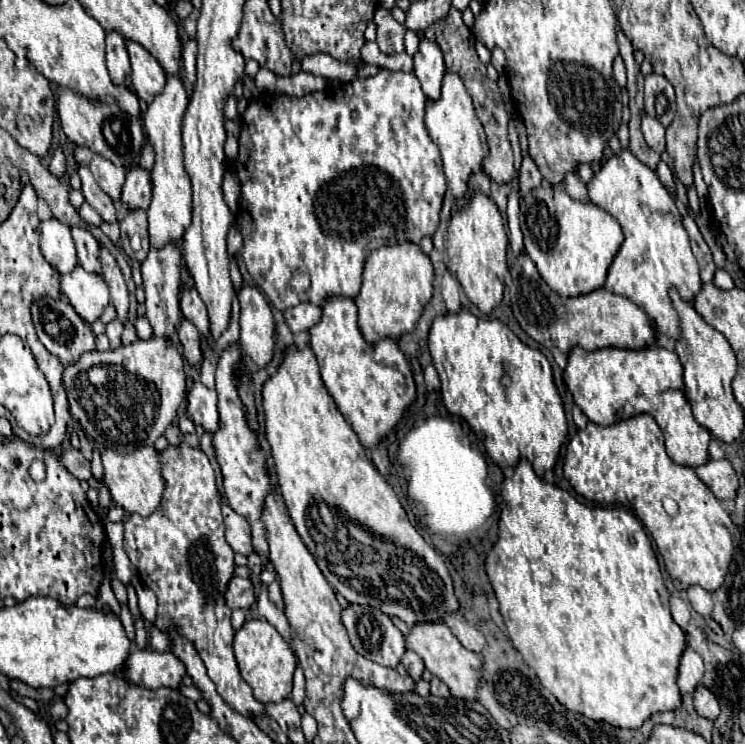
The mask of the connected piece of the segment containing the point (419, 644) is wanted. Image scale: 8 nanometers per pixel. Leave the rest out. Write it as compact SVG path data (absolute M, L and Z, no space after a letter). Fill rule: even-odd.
M418 623L416 627L412 627L410 635L406 637L406 647L422 657L426 669L434 677L442 679L454 697L466 699L466 701L476 699L484 661L474 651L468 651L466 647L462 647L462 643L454 637L454 633L444 623Z

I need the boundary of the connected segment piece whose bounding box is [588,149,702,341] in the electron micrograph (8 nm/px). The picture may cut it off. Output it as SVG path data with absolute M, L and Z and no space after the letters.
M628 149L615 154L594 173L588 183L588 197L594 205L610 213L624 231L624 243L608 269L606 289L614 295L628 297L638 305L652 321L656 321L656 333L660 337L672 337L678 341L680 321L670 301L670 287L676 287L686 303L692 303L702 289L698 275L698 263L692 255L688 233L682 225L682 217L658 181L654 169L642 165Z

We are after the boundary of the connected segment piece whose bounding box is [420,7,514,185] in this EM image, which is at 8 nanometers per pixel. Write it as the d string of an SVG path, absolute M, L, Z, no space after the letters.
M452 7L444 19L440 19L438 23L425 29L420 37L436 41L440 45L440 49L444 53L446 67L450 71L456 71L462 77L470 97L474 99L474 109L476 109L478 119L482 121L482 127L486 131L486 139L488 139L488 147L490 147L488 157L482 161L482 171L498 185L510 183L514 177L514 155L512 155L512 147L510 147L510 139L508 139L508 121L510 119L504 109L504 101L498 91L498 85L492 79L488 79L486 65L478 59L478 55L474 51L474 35L464 25L462 13Z

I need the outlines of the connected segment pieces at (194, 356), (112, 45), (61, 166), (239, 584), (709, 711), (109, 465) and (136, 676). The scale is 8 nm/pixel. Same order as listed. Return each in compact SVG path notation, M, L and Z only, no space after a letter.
M182 319L180 327L178 327L178 339L182 343L182 351L184 357L190 365L198 363L202 359L202 349L200 349L200 333L194 327L194 323L190 319Z
M114 31L106 35L106 65L114 85L124 85L126 75L130 75L130 61L124 47L124 37Z
M58 145L52 153L52 161L50 161L50 167L48 167L50 175L62 179L64 177L64 171L66 171L66 163L64 163L64 153L62 153L62 147Z
M232 577L226 601L232 609L250 609L250 605L254 603L254 587L250 577Z
M698 687L694 691L694 709L696 709L698 715L702 715L702 717L706 717L710 721L714 721L718 717L718 713L720 713L716 697L706 687Z
M112 449L102 451L102 467L104 467L104 483L110 489L114 503L128 513L138 513L148 517L162 499L164 481L160 475L160 463L154 449L136 449L132 453L118 453Z
M134 649L128 657L126 677L146 689L158 689L162 685L176 689L182 685L184 675L186 667L172 651L160 653L154 649Z

